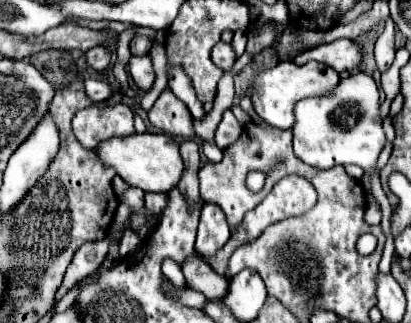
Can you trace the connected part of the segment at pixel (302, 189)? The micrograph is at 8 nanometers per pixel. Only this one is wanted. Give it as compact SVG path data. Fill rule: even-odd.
M285 176L283 180L279 180L273 186L273 190L269 192L269 196L257 208L253 208L251 212L247 212L247 216L243 218L241 228L237 228L237 232L233 232L231 240L217 254L217 260L213 260L213 264L211 264L213 270L217 270L219 274L223 274L225 272L225 260L229 260L229 252L233 248L237 248L237 244L243 244L243 242L249 242L249 240L257 238L269 224L273 224L277 220L283 220L283 218L289 218L289 216L301 216L301 212L307 212L309 208L313 208L315 202L317 202L317 192L315 192L315 188L305 178L301 178L301 176Z

